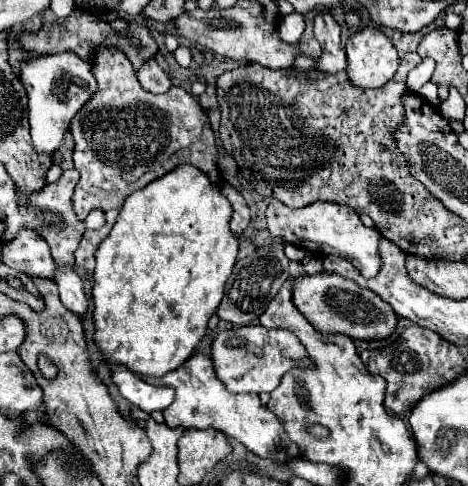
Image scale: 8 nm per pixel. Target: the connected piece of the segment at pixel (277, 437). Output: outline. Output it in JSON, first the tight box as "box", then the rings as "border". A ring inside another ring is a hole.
{"box":[145,353,299,459],"border":[[[195,353],[191,355],[179,369],[165,375],[165,379],[145,379],[153,385],[169,385],[177,389],[175,401],[163,411],[165,423],[169,427],[195,427],[195,429],[215,429],[225,433],[229,439],[235,439],[243,443],[249,451],[255,455],[267,459],[277,459],[279,451],[285,453],[285,459],[299,457],[299,449],[291,443],[289,435],[285,433],[283,423],[269,411],[265,405],[261,405],[257,393],[245,393],[235,395],[225,389],[225,385],[213,375],[213,365],[209,355]]]}

